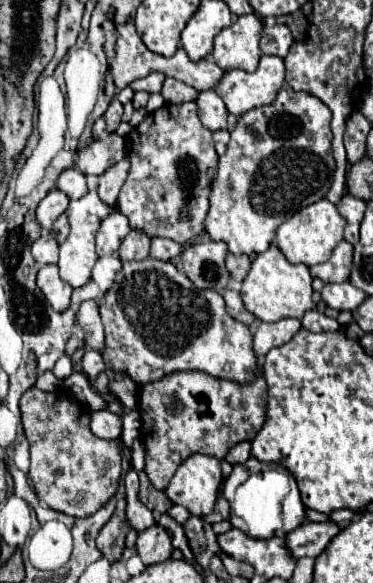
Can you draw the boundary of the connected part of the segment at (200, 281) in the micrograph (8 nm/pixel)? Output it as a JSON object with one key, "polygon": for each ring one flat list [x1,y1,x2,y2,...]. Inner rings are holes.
{"polygon":[[217,241,191,245,181,255,183,271,193,281,195,287,223,291,231,281,231,275,227,273,225,267,227,253,229,253,227,245]]}

